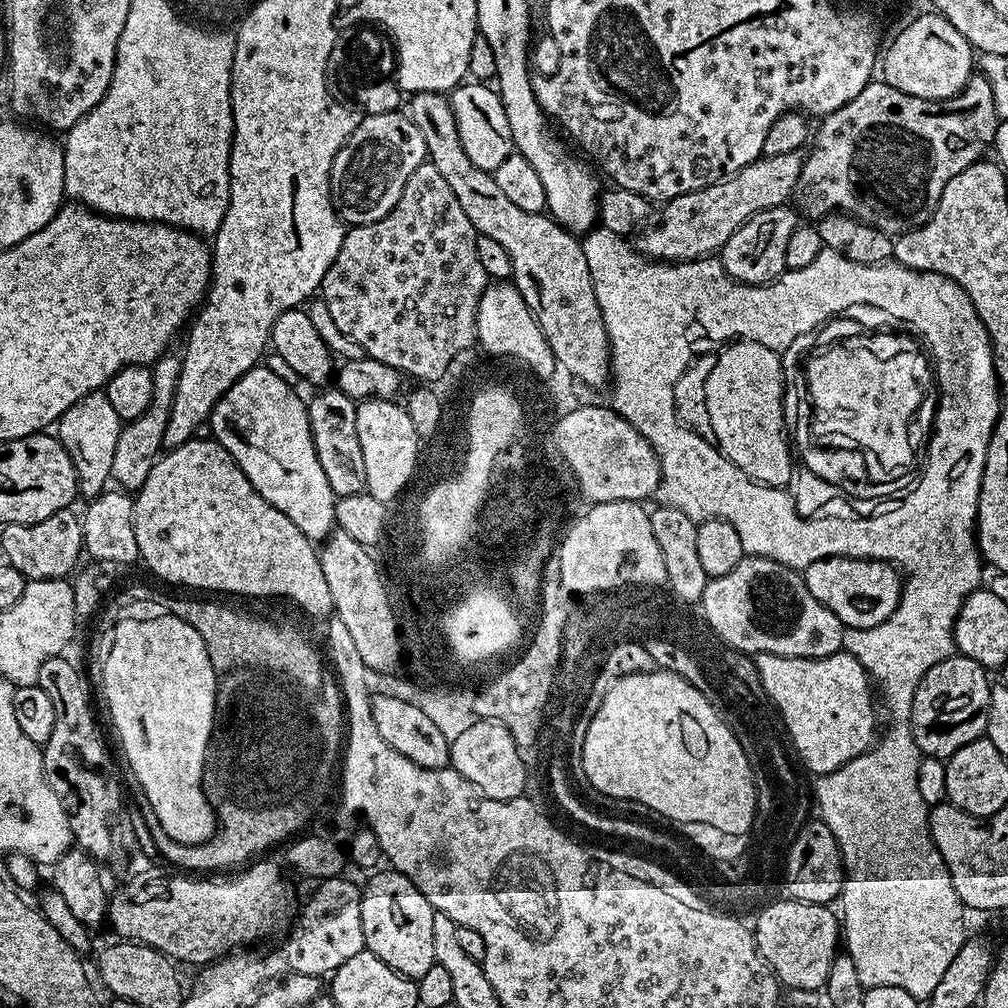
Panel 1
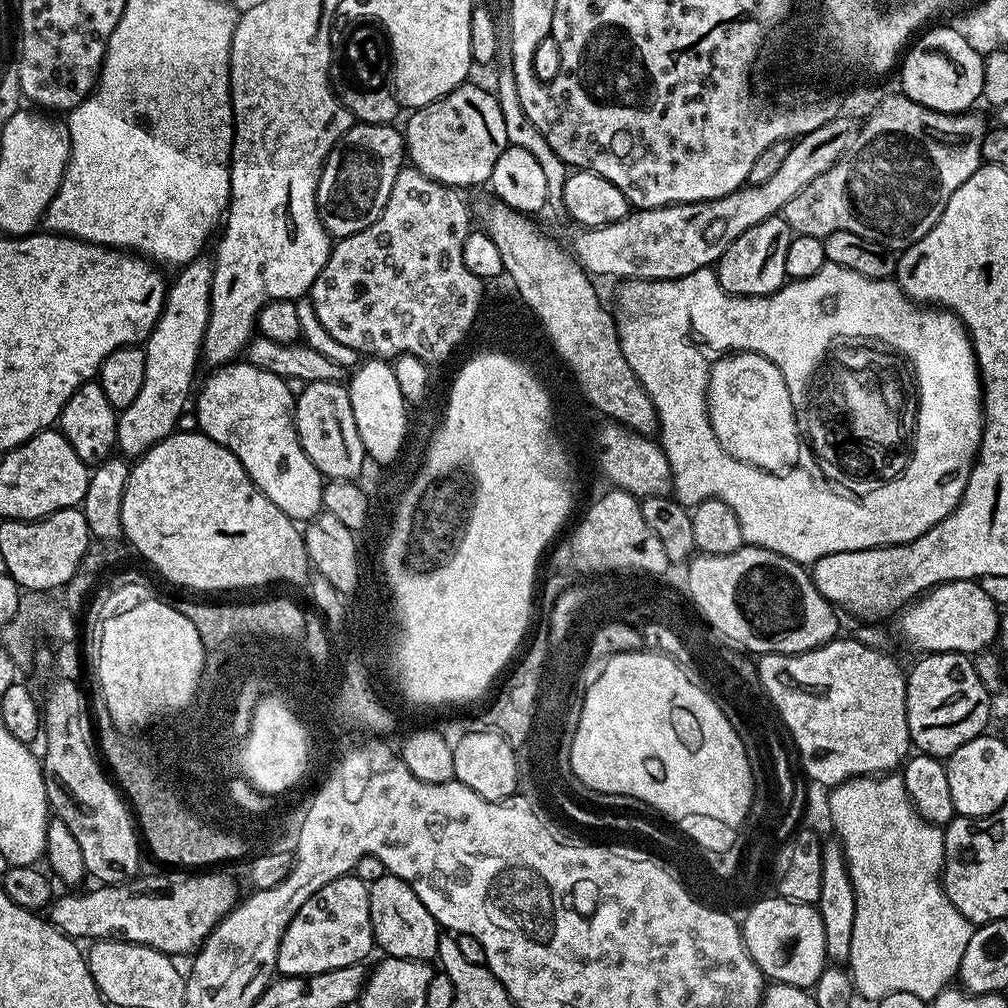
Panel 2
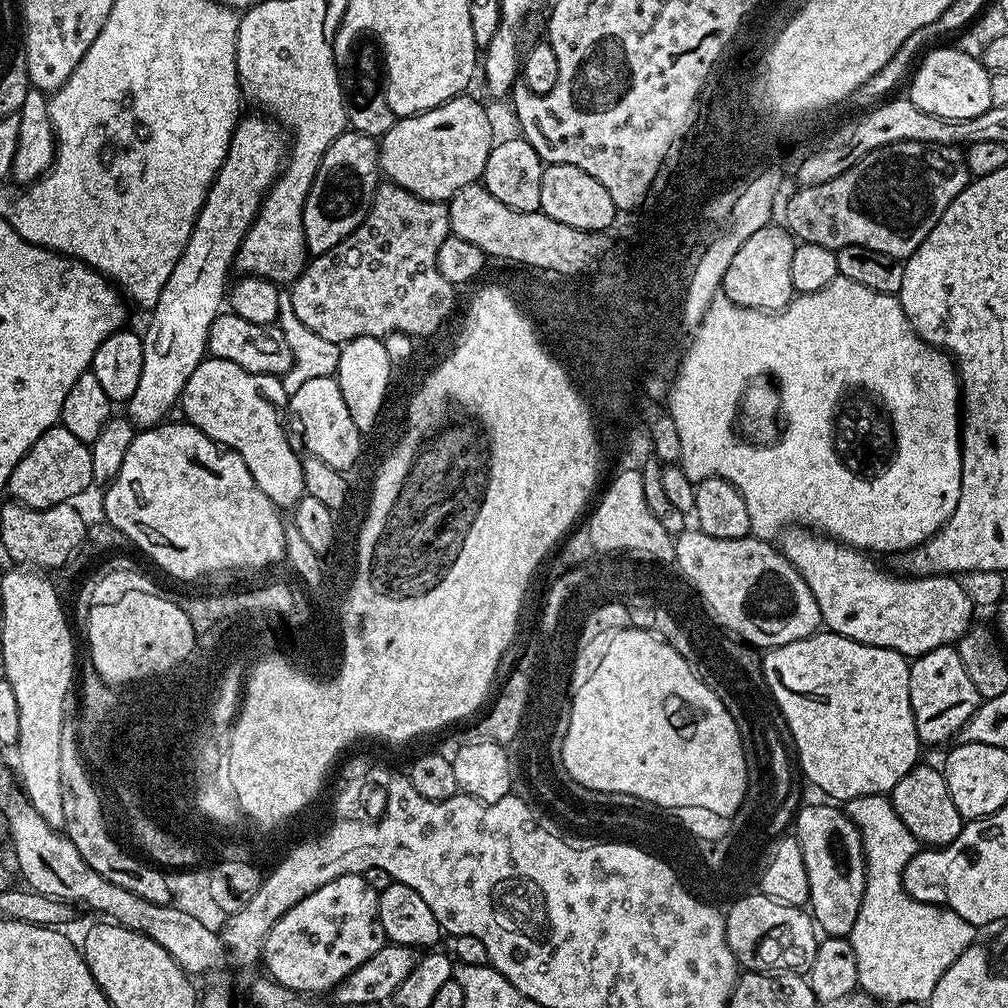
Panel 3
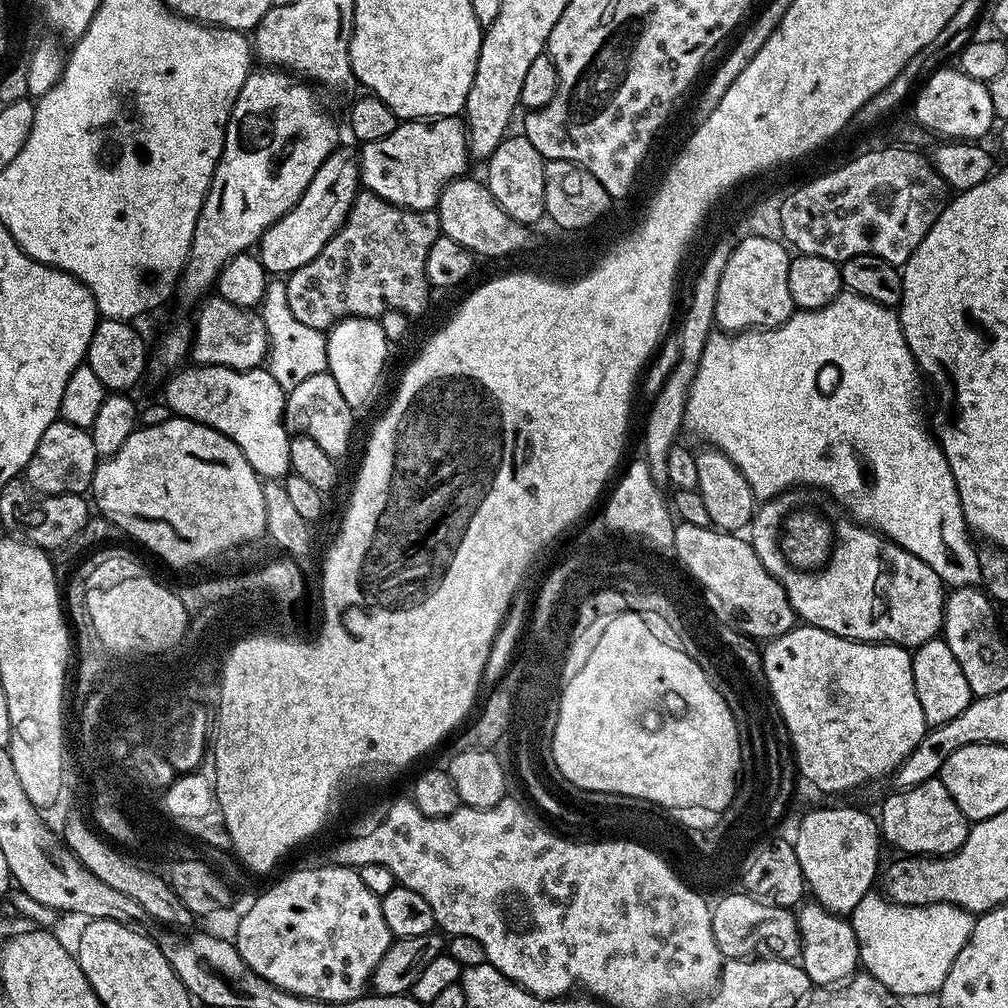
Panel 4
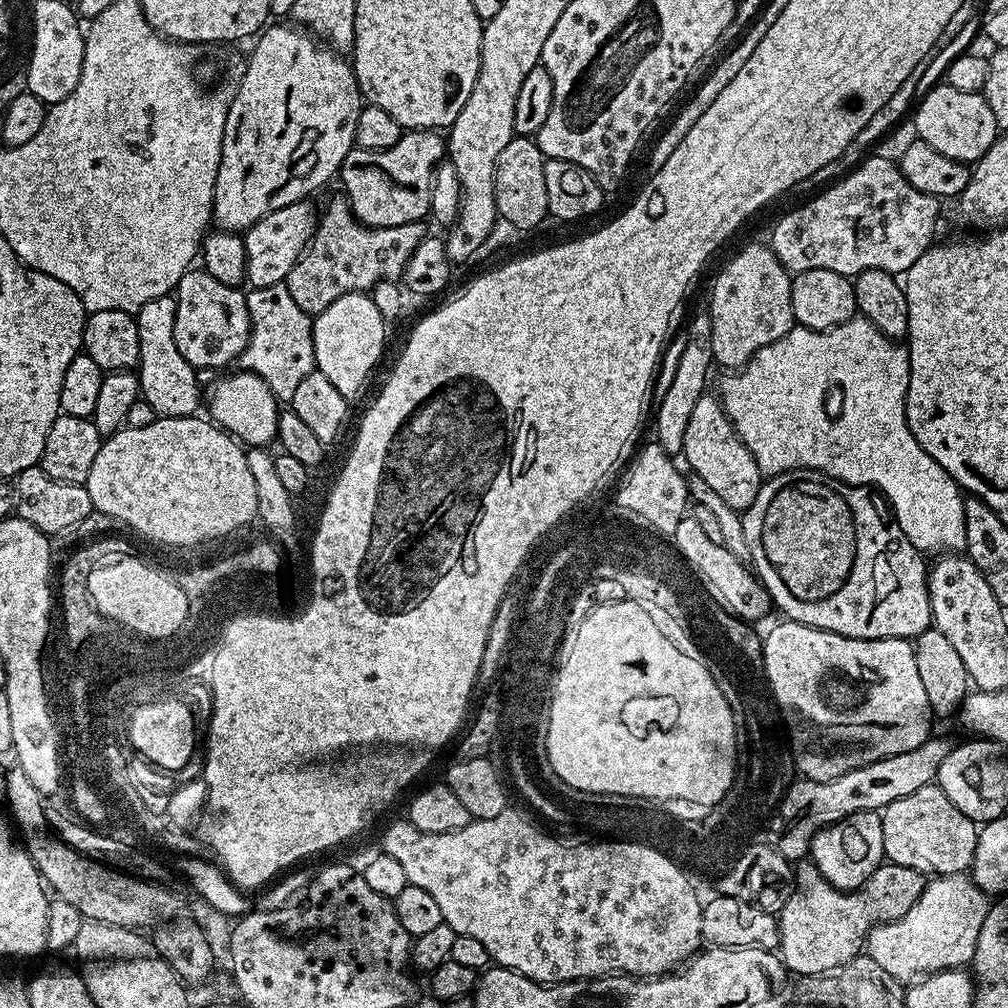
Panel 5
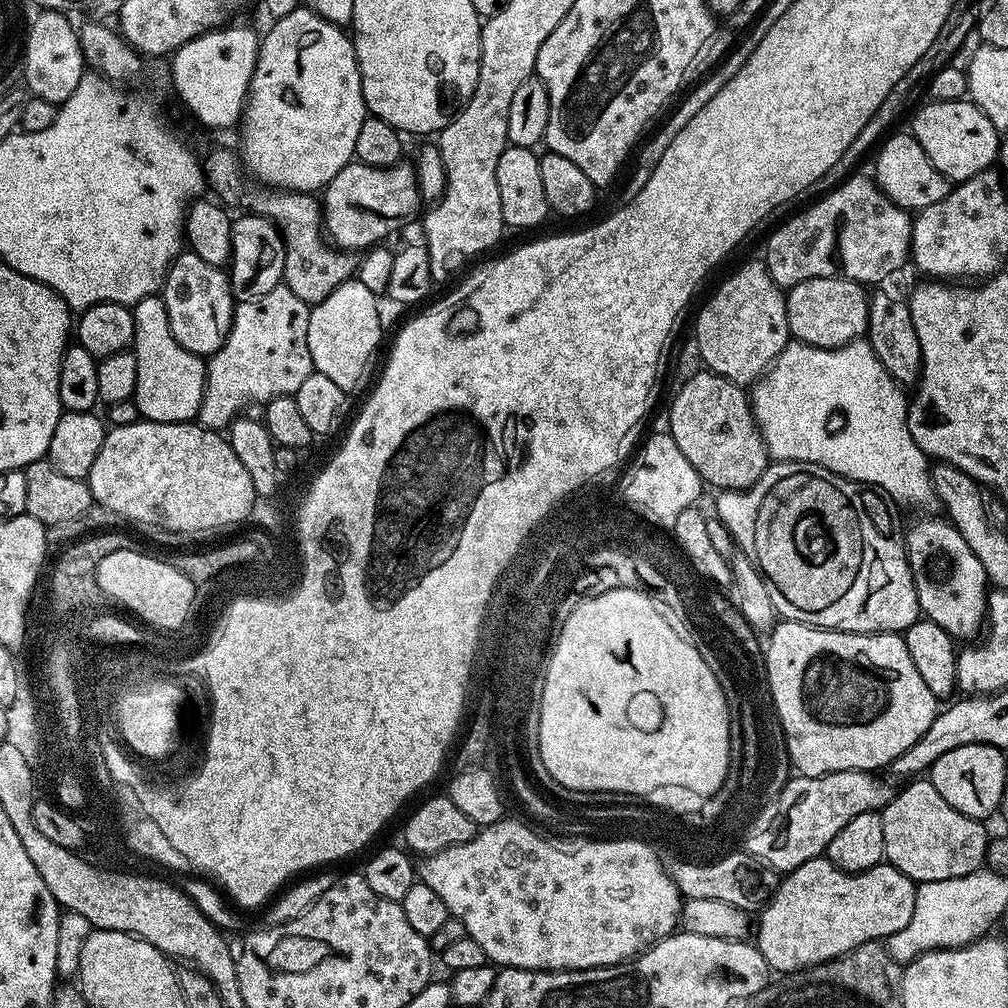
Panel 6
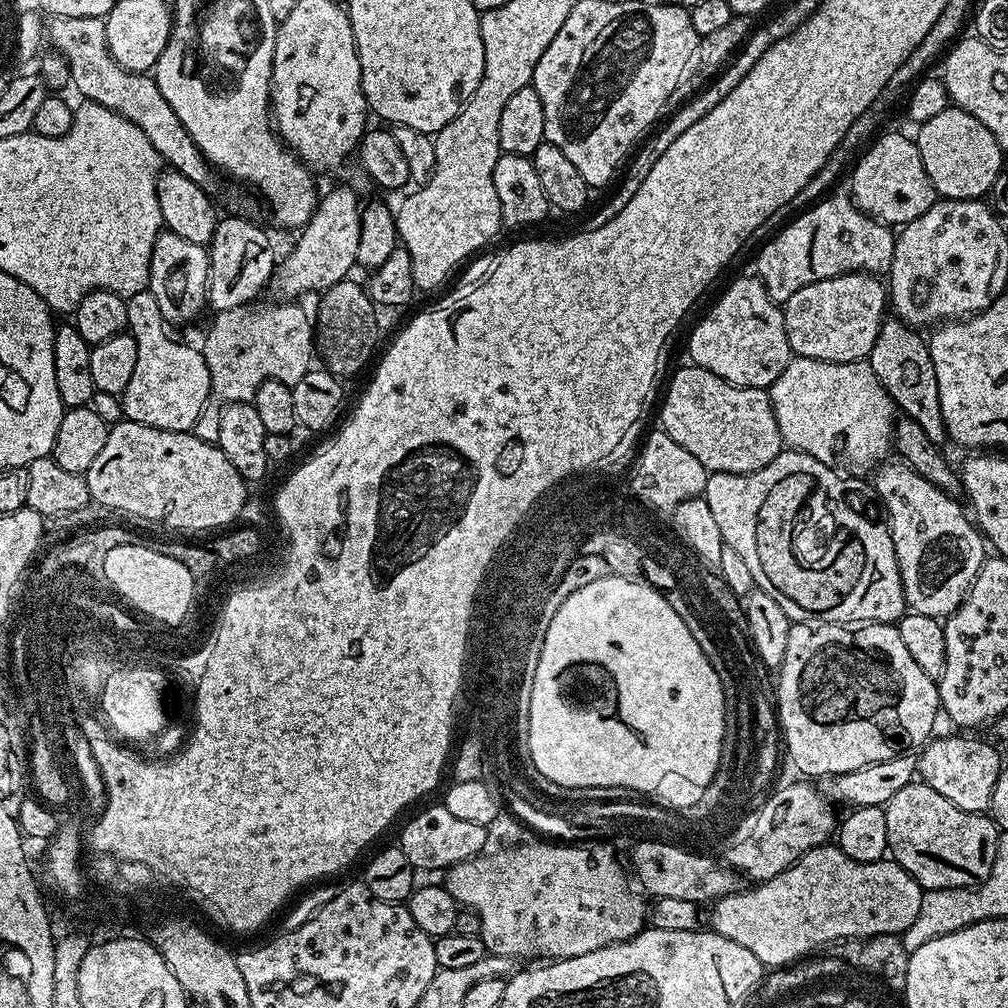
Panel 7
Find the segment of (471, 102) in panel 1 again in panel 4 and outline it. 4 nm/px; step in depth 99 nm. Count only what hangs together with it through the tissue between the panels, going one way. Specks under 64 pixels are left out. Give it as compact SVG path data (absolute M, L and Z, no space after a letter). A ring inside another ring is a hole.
M438 116L430 120L406 120L397 123L394 134L386 138L378 138L369 144L360 144L358 150L360 150L358 163L361 185L378 198L415 212L435 209L445 184L465 175L469 171L468 164L470 165L466 125L463 119L454 116Z

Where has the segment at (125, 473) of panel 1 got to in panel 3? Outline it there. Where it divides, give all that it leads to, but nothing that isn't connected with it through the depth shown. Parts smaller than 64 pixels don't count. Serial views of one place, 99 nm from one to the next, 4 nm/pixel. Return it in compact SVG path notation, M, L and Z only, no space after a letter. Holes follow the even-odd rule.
M264 114L245 115L239 121L232 135L226 158L214 178L208 191L206 202L194 222L194 230L182 250L182 258L174 262L174 271L170 274L158 302L150 310L148 329L143 329L142 378L134 389L134 398L126 405L126 415L137 429L155 428L169 419L168 411L175 409L180 402L180 395L194 370L206 359L210 326L221 315L226 304L226 285L229 283L228 271L234 268L236 251L246 238L250 226L256 221L256 215L264 201L264 195L272 187L286 163L286 132L275 120Z

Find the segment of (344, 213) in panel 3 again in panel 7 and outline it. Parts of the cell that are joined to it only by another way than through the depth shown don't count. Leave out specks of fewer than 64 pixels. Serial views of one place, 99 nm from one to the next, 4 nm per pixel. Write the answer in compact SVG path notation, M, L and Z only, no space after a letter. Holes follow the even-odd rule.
M240 216L217 219L210 255L212 277L208 280L208 308L213 313L234 310L253 303L258 297L256 295L263 288L265 291L269 287L278 263L271 238L258 225L251 224Z

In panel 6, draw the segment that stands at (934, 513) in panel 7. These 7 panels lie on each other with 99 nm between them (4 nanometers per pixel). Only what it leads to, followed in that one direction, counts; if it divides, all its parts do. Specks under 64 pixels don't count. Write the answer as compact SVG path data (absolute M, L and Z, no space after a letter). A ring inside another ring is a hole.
M924 516L921 520L914 521L912 525L910 523L907 525L906 543L921 613L938 626L945 628L957 641L968 642L979 637L986 624L990 585L988 575L982 570L982 562L978 562L978 558L974 556L974 550L970 550L970 545L966 543L966 538L958 534L951 520Z

